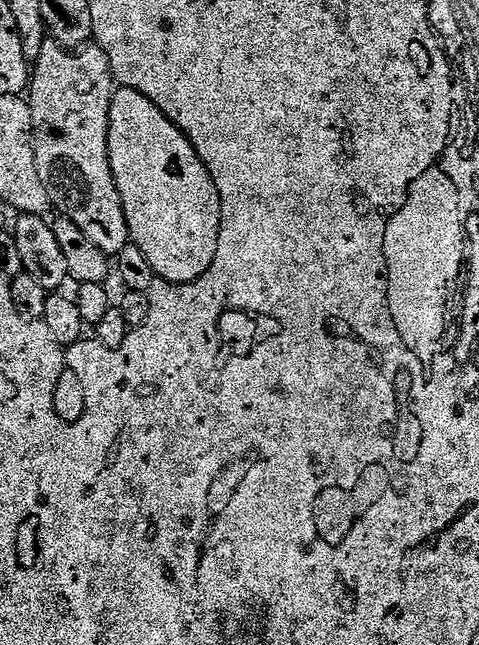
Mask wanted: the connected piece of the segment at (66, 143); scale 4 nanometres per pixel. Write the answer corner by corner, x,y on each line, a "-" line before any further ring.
45,39
41,52
56,52
52,60
44,60
40,53
34,64
44,64
44,68
33,67
30,72
30,103
32,106
32,145
34,158
38,166
38,178
48,195
49,205
57,208
63,219
74,222
98,250
102,250
110,258
116,257
120,251
108,244
108,236
120,236
120,228
126,226
126,214
122,210
122,198
118,194
118,186
114,182
114,174
110,166
108,153
108,119
110,118
110,102
114,91
114,81
110,62
106,54
95,42
89,42
83,48
63,48
57,40

